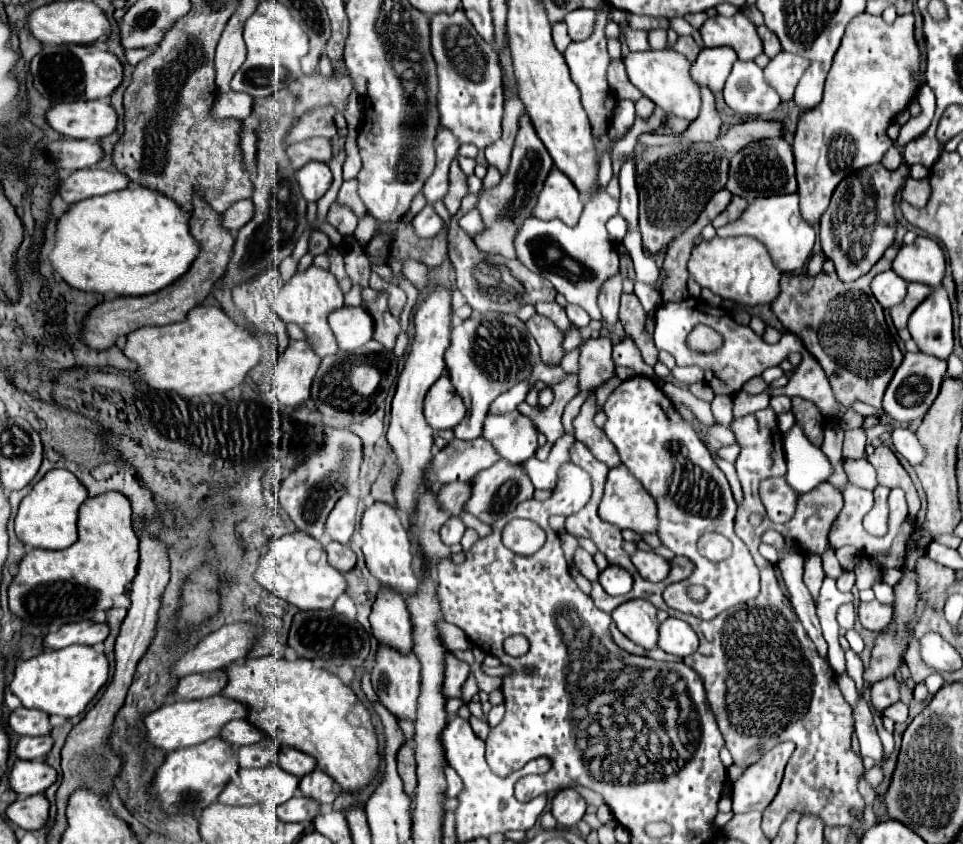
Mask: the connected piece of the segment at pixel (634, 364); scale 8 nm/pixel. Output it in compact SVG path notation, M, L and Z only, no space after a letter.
M630 336L614 346L614 364L634 368L636 374L642 374L646 378L652 378L654 374L654 368L642 360L642 354L638 352L638 346L634 346L634 340L630 340Z

